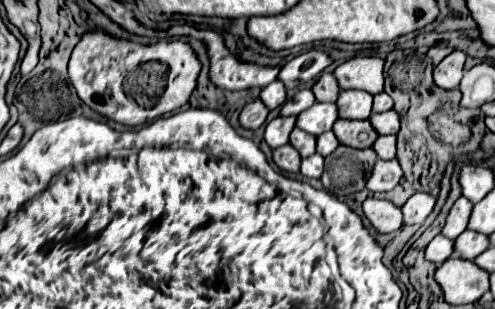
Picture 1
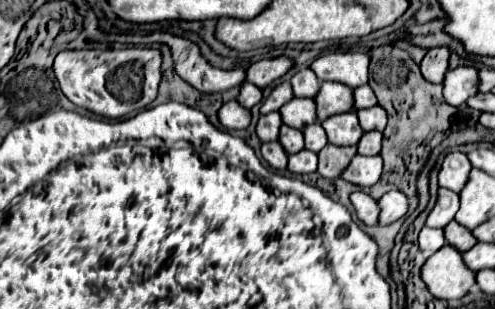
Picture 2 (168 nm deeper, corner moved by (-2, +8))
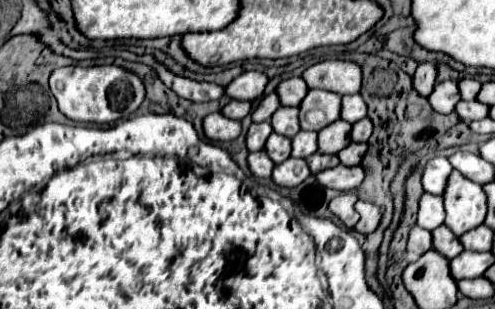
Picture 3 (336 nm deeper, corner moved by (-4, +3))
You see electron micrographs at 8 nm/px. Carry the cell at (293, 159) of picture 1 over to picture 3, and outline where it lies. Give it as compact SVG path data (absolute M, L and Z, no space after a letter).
M256 151L256 153L250 153L248 155L248 169L254 177L270 177L272 175L272 169L274 169L274 163L268 159L266 151Z

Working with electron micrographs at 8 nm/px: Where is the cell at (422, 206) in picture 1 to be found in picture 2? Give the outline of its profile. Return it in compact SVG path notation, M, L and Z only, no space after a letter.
M400 190L386 192L378 202L382 208L382 214L380 214L382 226L392 224L408 214L408 196L404 196L404 192L400 192Z

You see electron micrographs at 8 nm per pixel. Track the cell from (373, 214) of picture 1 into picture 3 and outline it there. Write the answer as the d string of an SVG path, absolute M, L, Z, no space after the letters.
M342 193L338 197L334 197L328 203L330 213L334 213L346 227L354 227L358 221L358 213L354 211L354 203L356 203L356 195L354 193Z

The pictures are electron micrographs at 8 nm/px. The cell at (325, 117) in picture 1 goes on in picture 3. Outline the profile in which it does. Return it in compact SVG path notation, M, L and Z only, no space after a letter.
M278 107L270 119L272 131L284 137L294 137L300 131L298 107Z

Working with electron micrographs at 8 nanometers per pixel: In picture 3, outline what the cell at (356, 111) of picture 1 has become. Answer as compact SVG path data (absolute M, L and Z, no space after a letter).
M310 89L306 93L306 99L300 103L300 127L306 131L320 131L332 121L340 119L340 99L342 97L336 93Z

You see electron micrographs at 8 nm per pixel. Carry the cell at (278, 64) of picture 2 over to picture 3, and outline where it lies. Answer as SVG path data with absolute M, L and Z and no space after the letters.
M246 71L238 75L232 83L226 85L226 97L230 99L242 99L242 101L254 101L264 93L268 77L260 71Z

